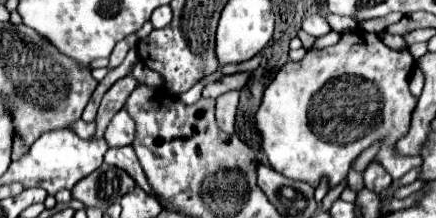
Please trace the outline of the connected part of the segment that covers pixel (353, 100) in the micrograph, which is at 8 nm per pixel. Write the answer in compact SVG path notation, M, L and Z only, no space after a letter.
M363 29L345 33L333 47L307 51L305 59L299 63L285 63L275 79L267 85L263 101L255 113L255 127L261 135L261 147L271 167L281 175L295 181L305 181L311 187L317 187L321 179L327 179L329 189L333 189L347 179L349 167L357 155L377 139L383 139L377 159L393 177L393 181L399 181L409 169L419 167L419 157L395 155L395 143L409 131L411 111L417 105L417 99L409 93L409 75L413 63L415 61L409 51L389 49L377 35Z

